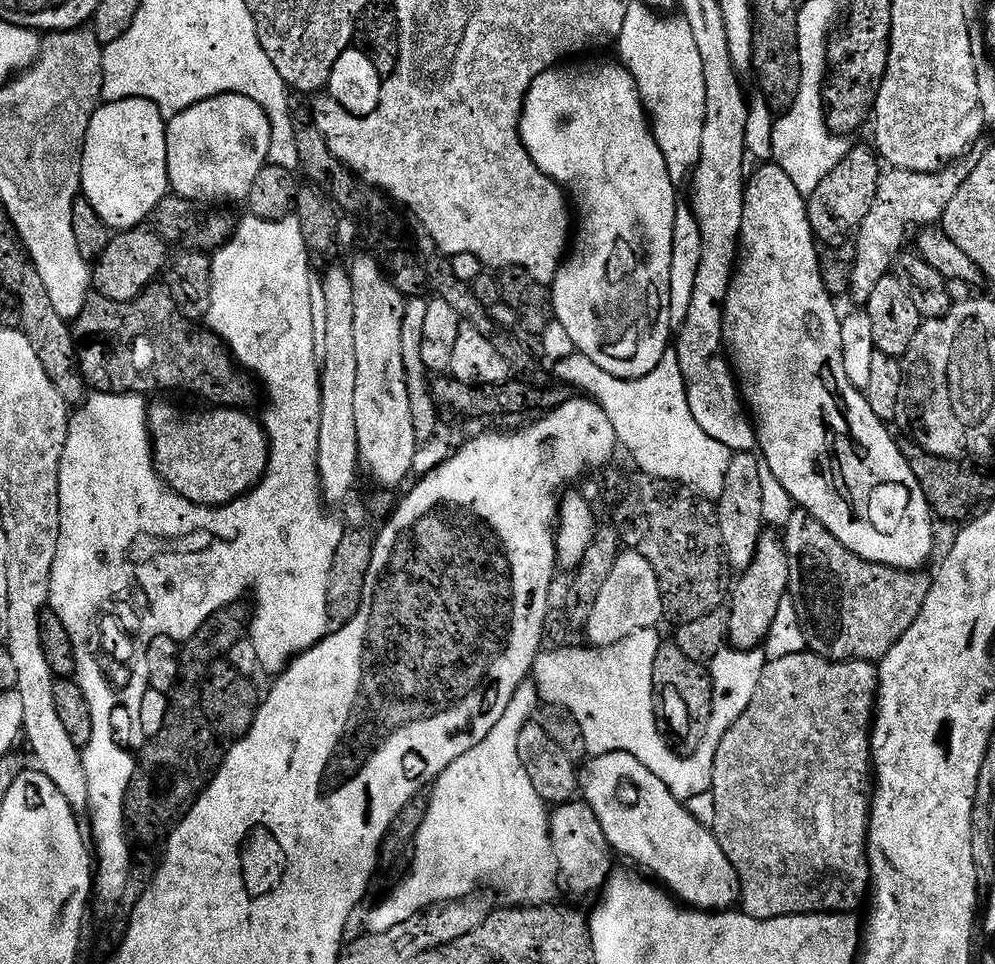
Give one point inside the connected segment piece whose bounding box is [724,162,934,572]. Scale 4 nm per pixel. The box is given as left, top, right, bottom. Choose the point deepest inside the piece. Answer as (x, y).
(782, 335)

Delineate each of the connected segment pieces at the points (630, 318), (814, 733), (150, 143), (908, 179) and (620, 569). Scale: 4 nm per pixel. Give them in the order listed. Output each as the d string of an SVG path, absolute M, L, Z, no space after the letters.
M568 62L563 66L546 70L538 74L538 78L534 78L526 94L526 102L520 119L520 137L530 158L538 166L538 170L542 170L542 174L546 174L564 189L574 205L575 215L584 216L584 221L581 224L579 221L574 232L574 239L570 244L571 258L565 259L560 272L550 285L555 323L564 327L569 342L573 344L571 347L586 358L590 358L590 362L602 366L606 374L614 374L623 380L637 380L650 374L650 370L654 370L654 366L662 362L664 355L670 351L670 341L674 336L674 329L670 322L670 262L672 261L674 218L678 207L678 201L676 201L678 184L673 180L670 170L666 170L666 158L662 158L662 150L652 133L650 117L644 111L644 103L640 101L640 94L636 90L636 84L633 83L628 69L619 62L613 62L613 64L580 63L584 62Z
M807 650L798 654L790 654L787 658L767 661L762 676L758 681L758 688L754 693L754 698L745 712L741 714L736 722L728 730L725 737L718 746L718 752L714 757L713 780L711 791L714 794L714 826L711 832L716 836L718 845L722 848L722 854L729 859L730 866L737 872L740 879L740 900L743 911L749 916L759 920L769 920L770 918L786 918L787 916L801 916L802 914L818 914L819 912L850 912L855 913L856 907L860 903L865 903L870 892L872 882L872 869L868 866L868 819L872 816L872 793L874 791L874 769L872 767L872 725L874 723L874 713L876 710L876 697L880 690L880 674L877 665L870 660L828 660L824 656L817 656L815 652Z
M142 98L101 103L94 118L90 118L80 187L83 199L98 210L98 218L102 218L109 229L141 227L151 217L158 202L169 195L167 133L166 117L154 102Z
M969 154L942 172L888 170L881 175L874 206L854 236L856 261L850 293L850 300L856 303L853 305L866 306L870 302L870 294L874 294L878 282L890 275L896 259L905 251L904 239L911 228L923 230L943 221L946 206L950 206L950 198L958 194L962 182L966 182L976 161L977 157Z
M621 551L614 562L614 570L610 570L602 591L598 593L598 602L594 602L594 614L590 614L586 629L587 643L598 648L614 646L614 642L622 642L622 638L630 634L656 628L663 616L662 594L650 562L637 552Z

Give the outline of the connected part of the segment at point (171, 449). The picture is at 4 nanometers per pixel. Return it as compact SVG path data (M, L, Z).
M160 398L157 404L153 403L148 410L148 431L152 441L152 461L156 464L157 474L165 480L168 485L176 491L182 498L186 498L195 504L204 504L208 508L218 508L221 504L230 503L232 500L238 499L250 492L257 483L263 478L267 470L269 442L268 436L264 431L263 423L259 419L256 420L247 411L239 408L221 408L213 407L212 412L183 412L180 408L175 408L172 404L167 404L164 398Z

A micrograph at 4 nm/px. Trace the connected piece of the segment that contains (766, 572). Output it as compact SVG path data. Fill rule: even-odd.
M765 534L760 537L758 550L754 554L754 562L745 572L739 573L736 589L731 589L730 603L727 605L730 624L727 643L738 651L759 649L764 639L770 634L770 626L774 626L774 617L778 614L778 605L782 598L789 595L788 579L790 568L788 555L784 549L783 539L779 535Z

